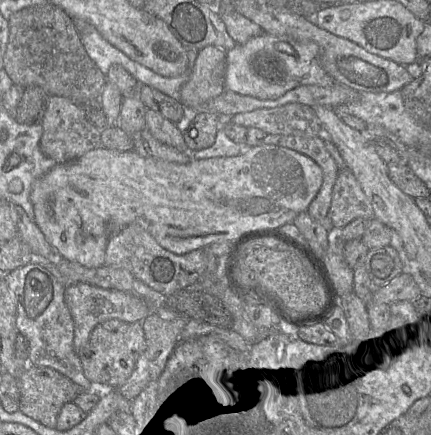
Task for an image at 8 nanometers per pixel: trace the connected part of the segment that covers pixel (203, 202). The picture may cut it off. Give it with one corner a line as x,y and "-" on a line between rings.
262,144
249,147
244,153
237,156
192,159
185,164
144,157
135,150
119,152
100,147
87,152
74,161
56,164
33,183
30,200
33,204
34,221
54,250
66,260
79,263
85,267
96,268
105,264
106,248
110,238
119,234
130,224
143,227
163,248
176,254
189,253
196,249
208,247
213,243
230,242
231,245
238,239
253,233
282,233
281,226
293,222
299,213
308,210
310,203
320,190
322,182
323,172
316,162
294,150
276,145

